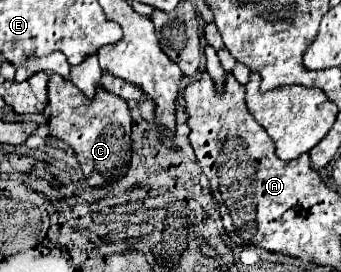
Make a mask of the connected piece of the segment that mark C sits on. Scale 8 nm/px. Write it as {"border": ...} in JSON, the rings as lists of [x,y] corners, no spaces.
{"border":[[[51,74],[49,112],[49,134],[67,142],[75,150],[75,158],[91,188],[105,186],[127,174],[131,162],[131,114],[127,102],[115,98],[115,94],[107,94],[101,86],[95,100],[89,100],[75,84]]]}

